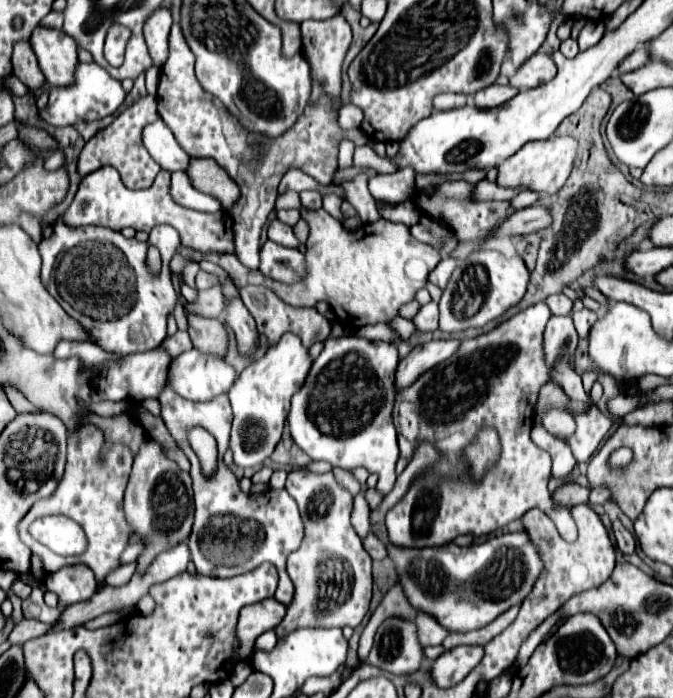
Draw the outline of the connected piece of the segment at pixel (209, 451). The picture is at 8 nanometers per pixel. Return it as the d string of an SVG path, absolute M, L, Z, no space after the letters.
M192 427L192 429L188 429L188 445L200 457L202 469L206 473L210 473L216 467L216 455L218 455L214 437L208 431L204 431L202 427Z

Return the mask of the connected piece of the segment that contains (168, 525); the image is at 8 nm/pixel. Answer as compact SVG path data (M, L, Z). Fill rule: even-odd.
M146 437L140 451L136 453L132 475L124 495L124 513L128 517L128 523L148 539L148 547L136 559L138 573L146 571L146 567L160 551L180 543L192 531L194 497L190 477L182 473L178 465L166 455L166 447L150 437Z

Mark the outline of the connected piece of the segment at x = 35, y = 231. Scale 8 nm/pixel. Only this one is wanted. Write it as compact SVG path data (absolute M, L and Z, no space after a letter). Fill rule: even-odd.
M24 215L24 217L20 219L20 227L32 237L32 241L34 241L36 245L42 241L42 227L40 227L40 223L38 223L34 217Z

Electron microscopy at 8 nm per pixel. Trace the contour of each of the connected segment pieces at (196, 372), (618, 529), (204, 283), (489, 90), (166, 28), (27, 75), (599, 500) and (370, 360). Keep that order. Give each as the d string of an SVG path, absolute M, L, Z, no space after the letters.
M196 349L172 359L168 375L172 377L172 389L184 399L194 401L208 401L228 393L236 381L232 365L216 355L204 355Z
M616 519L616 521L612 523L612 529L614 529L614 537L616 537L618 549L620 549L624 555L634 553L634 549L636 549L636 537L634 537L630 531L624 529L624 525L620 523L620 519Z
M198 271L198 275L196 275L196 287L198 287L198 291L202 291L202 289L210 289L216 281L218 281L216 275L206 273L206 271Z
M494 83L482 91L478 91L474 95L474 101L478 107L482 109L490 109L490 107L498 107L502 103L506 103L508 99L512 99L514 95L518 93L516 87L510 87L510 85L500 85L500 83Z
M160 7L144 23L144 37L146 37L148 51L150 51L156 67L162 67L168 57L170 25L172 25L170 11L160 11Z
M18 41L14 43L14 51L12 51L12 73L24 83L28 85L30 91L36 91L42 83L44 83L44 75L38 67L36 55L30 47L28 41Z
M606 485L594 487L590 491L590 501L588 503L592 503L592 505L604 505L606 501L612 501L612 493L610 493L610 489Z
M328 337L320 357L314 361L308 373L308 385L302 385L300 395L292 401L288 425L294 443L312 459L326 461L332 467L340 469L356 469L364 467L370 473L377 473L376 490L380 495L388 495L396 481L396 461L398 461L398 445L396 445L396 427L392 421L392 409L396 401L396 385L394 371L398 365L398 351L392 343L382 341L366 341L362 337Z

